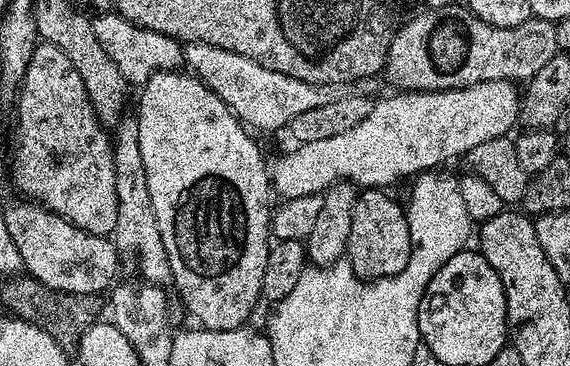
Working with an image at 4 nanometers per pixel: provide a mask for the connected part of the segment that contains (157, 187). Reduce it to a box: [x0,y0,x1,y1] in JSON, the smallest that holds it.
[136,70,272,330]

